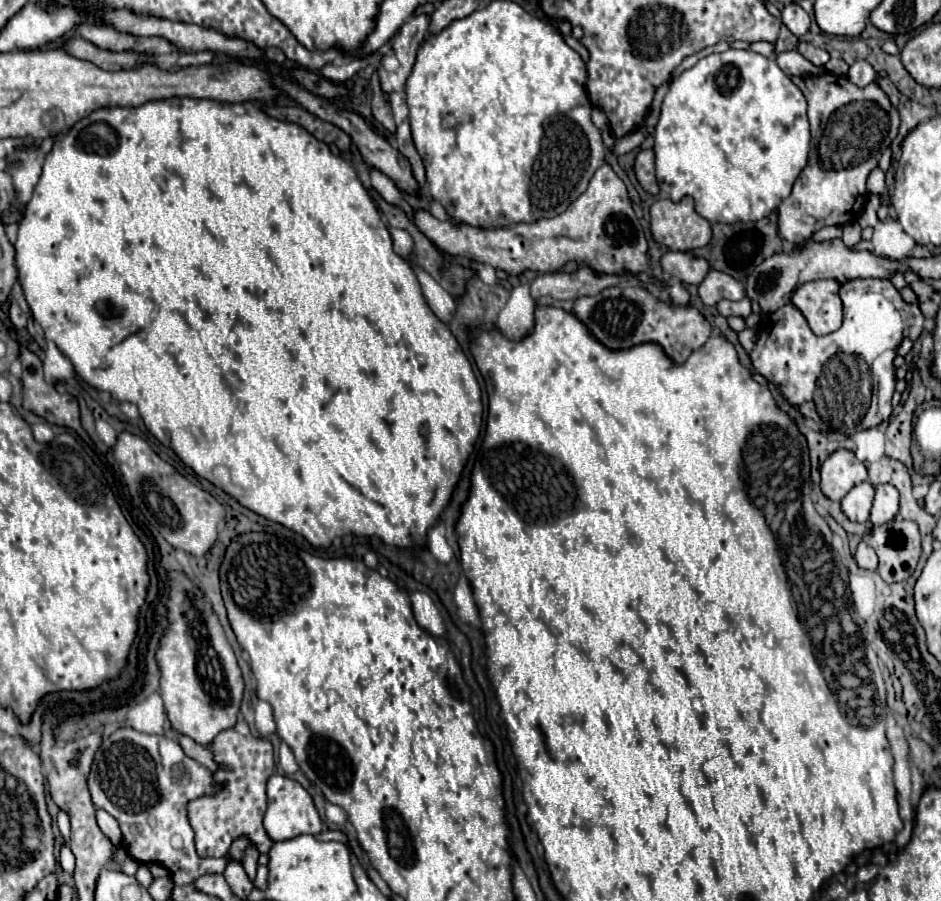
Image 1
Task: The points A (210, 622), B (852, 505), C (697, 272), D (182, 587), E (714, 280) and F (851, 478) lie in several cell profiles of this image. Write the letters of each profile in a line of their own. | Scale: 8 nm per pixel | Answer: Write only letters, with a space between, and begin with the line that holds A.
A D
B
C
E
F

